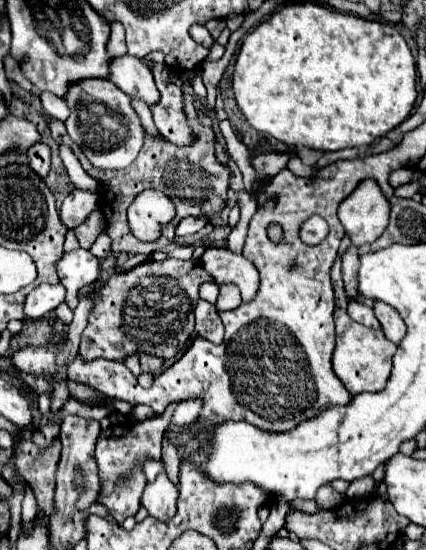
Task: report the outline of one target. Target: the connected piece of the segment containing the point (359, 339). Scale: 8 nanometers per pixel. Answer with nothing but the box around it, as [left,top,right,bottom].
[332,258,396,394]

